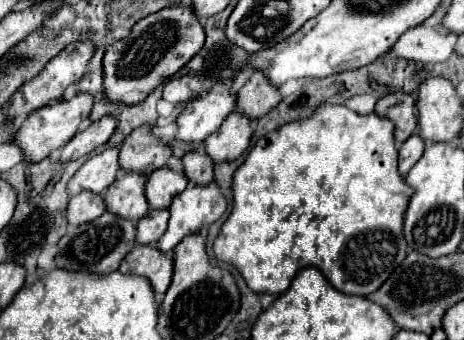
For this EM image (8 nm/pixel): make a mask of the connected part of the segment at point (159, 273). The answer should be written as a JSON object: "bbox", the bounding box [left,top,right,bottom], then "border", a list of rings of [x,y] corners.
{"bbox":[119,246,173,292],"border":[[[137,246],[129,256],[125,256],[119,270],[123,274],[145,276],[155,292],[165,292],[173,276],[173,256],[159,252],[155,246]]]}

